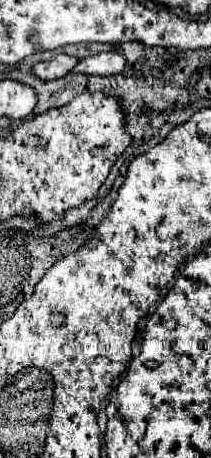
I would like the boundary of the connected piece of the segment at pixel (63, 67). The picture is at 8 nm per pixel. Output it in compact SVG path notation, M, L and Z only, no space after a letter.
M59 54L55 58L51 58L49 62L39 62L33 68L33 74L39 76L41 80L55 80L65 76L67 72L71 72L75 68L75 64L79 62L79 58L69 56L69 54Z

